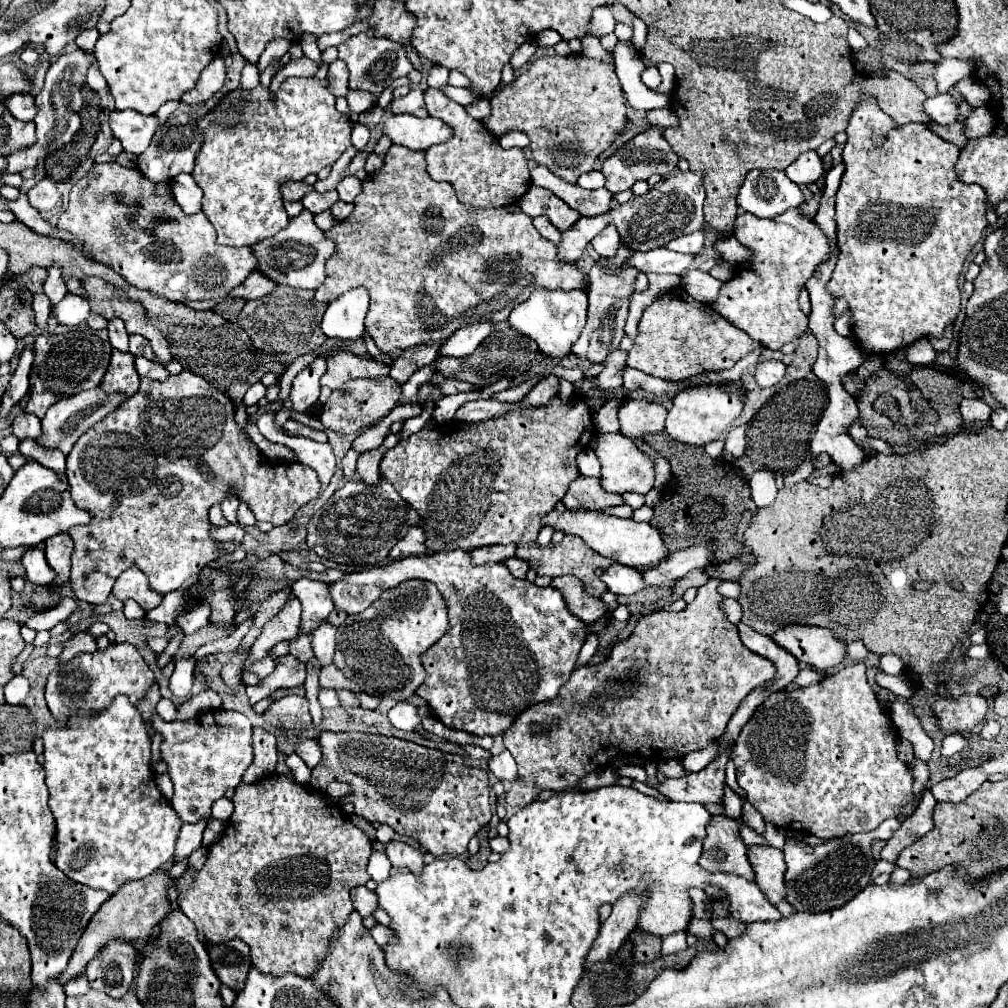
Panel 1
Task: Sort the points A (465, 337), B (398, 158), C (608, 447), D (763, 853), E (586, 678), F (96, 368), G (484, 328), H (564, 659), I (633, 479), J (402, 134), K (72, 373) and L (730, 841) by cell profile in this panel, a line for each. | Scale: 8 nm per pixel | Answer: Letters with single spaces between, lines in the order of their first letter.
A G
B
C I
D
E
F K
H
J
L

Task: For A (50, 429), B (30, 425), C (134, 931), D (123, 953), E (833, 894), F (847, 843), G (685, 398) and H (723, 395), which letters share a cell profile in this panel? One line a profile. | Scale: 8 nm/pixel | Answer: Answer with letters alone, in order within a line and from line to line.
A
B
C
D
E F
G H

